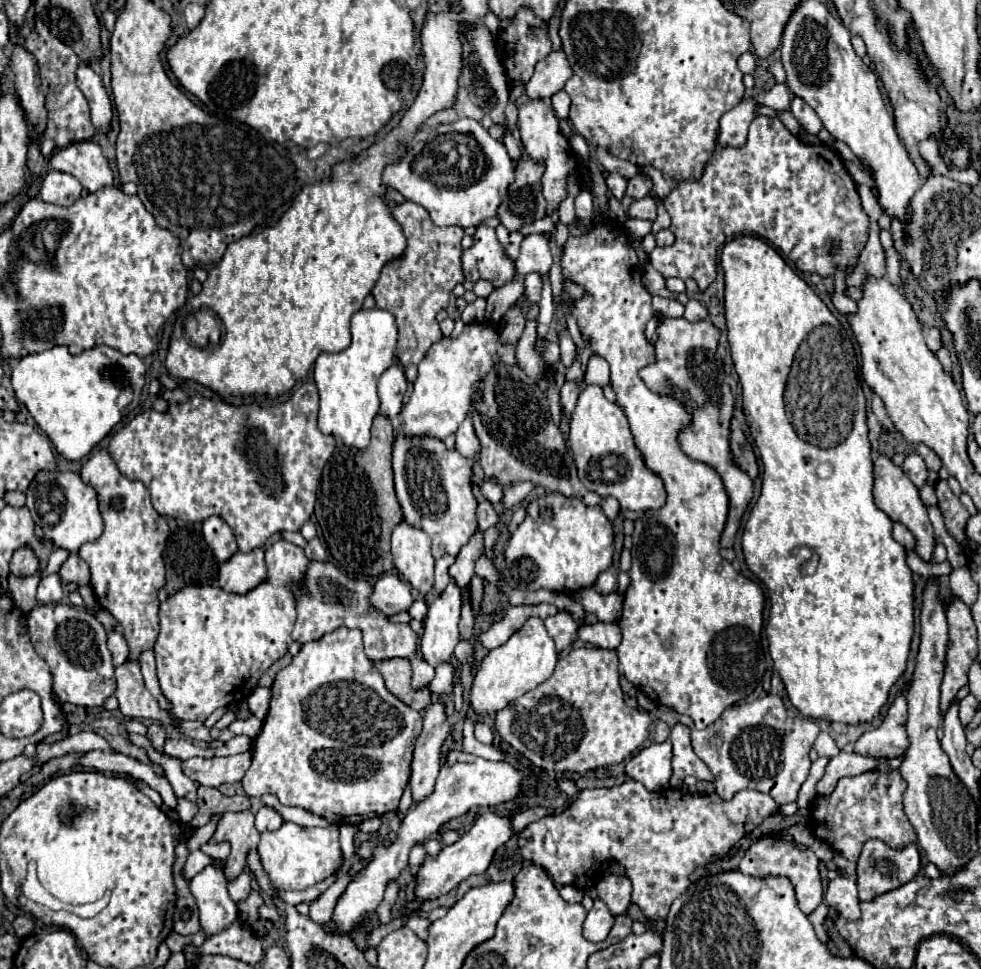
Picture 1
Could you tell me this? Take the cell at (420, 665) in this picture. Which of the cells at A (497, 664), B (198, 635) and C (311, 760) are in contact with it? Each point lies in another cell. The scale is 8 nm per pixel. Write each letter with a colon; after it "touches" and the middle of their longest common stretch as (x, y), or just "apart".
A: apart
B: touches (296, 600)
C: touches (349, 628)

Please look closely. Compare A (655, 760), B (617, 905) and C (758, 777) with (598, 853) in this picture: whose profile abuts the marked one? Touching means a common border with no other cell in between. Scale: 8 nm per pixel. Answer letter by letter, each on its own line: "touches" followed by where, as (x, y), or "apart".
A: touches (645, 786)
B: touches (631, 887)
C: touches (748, 789)

